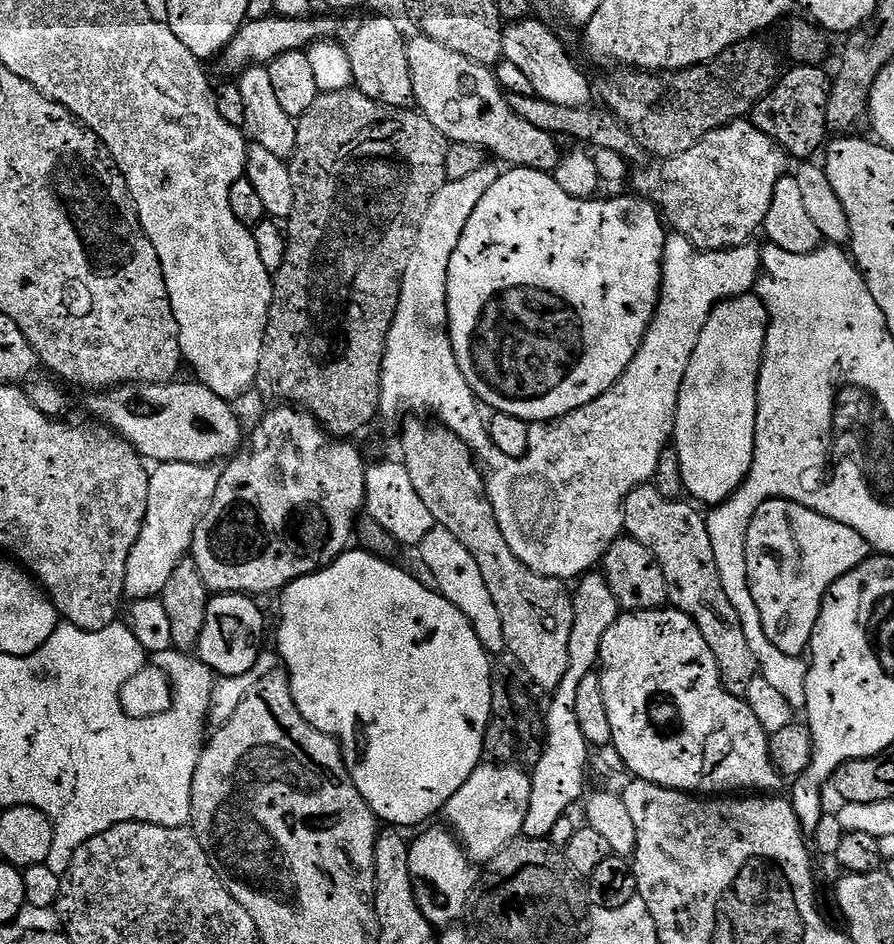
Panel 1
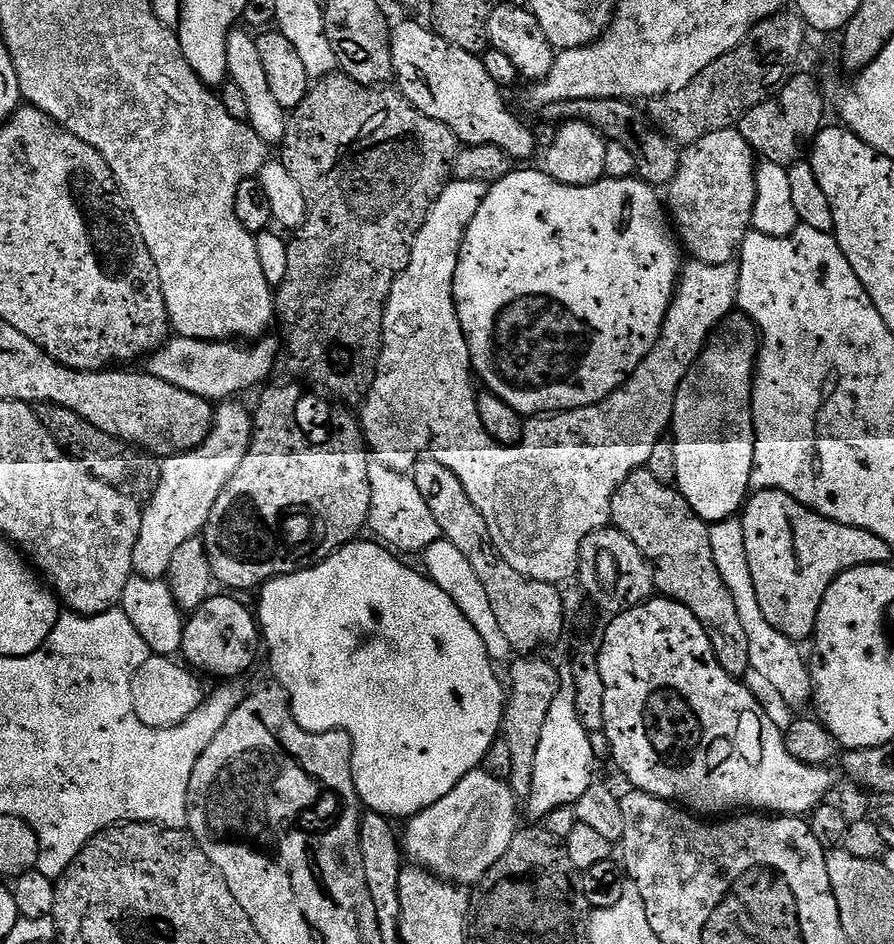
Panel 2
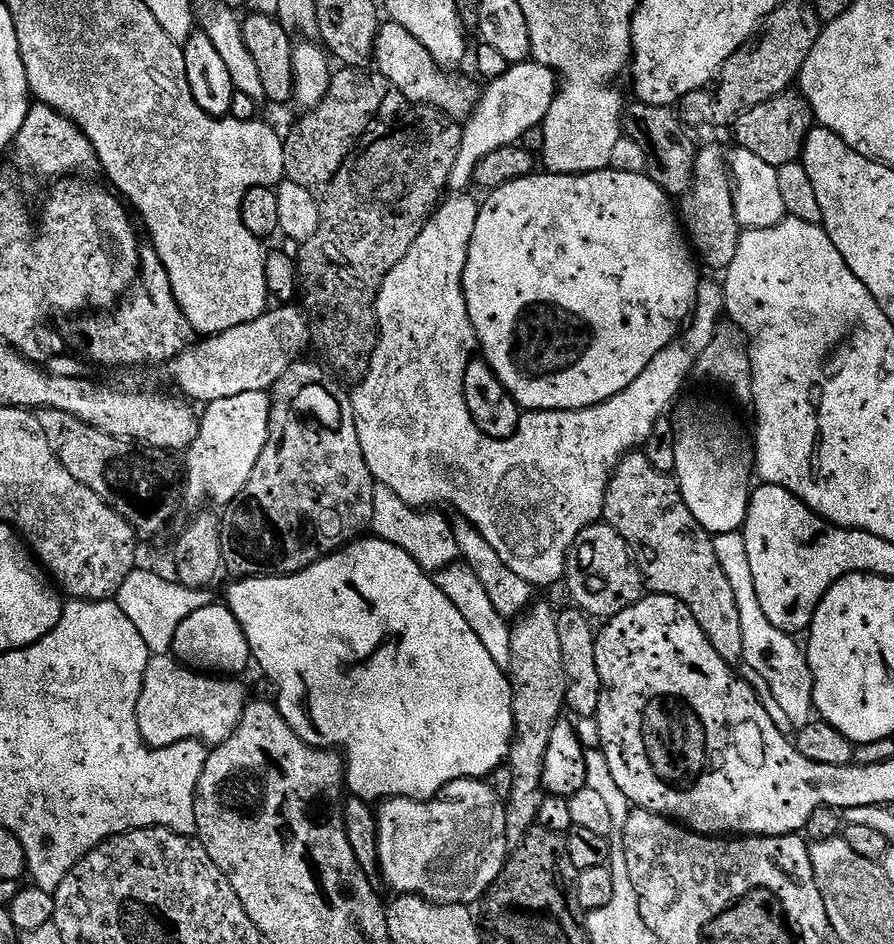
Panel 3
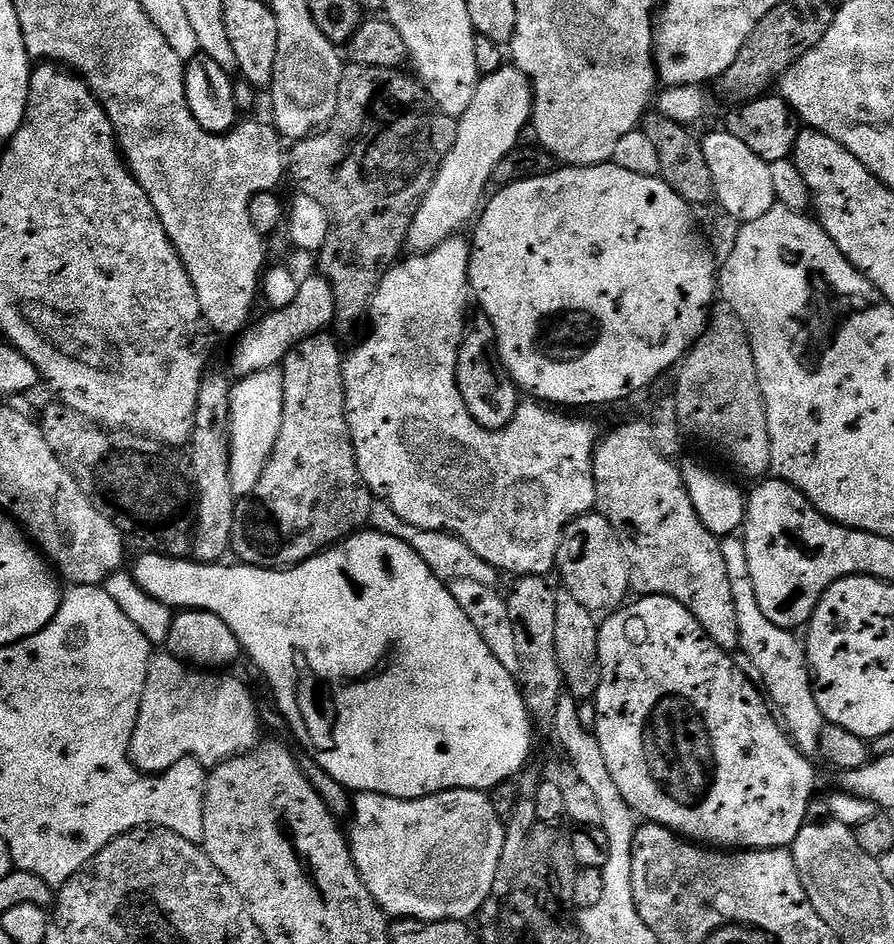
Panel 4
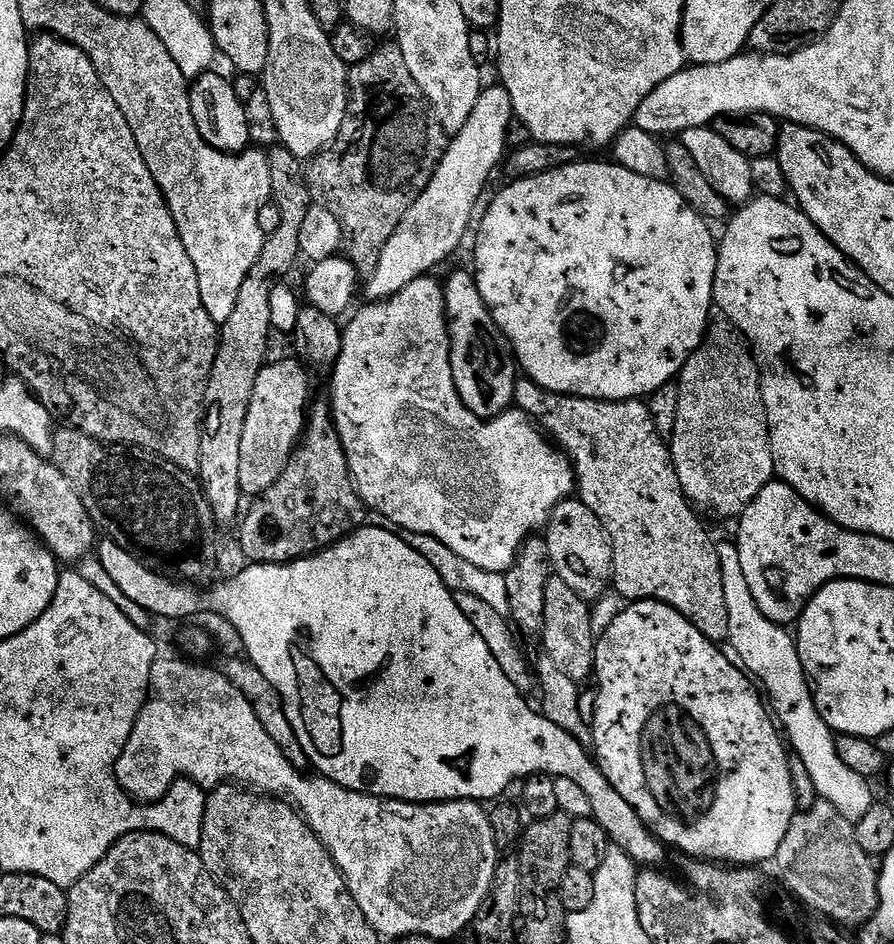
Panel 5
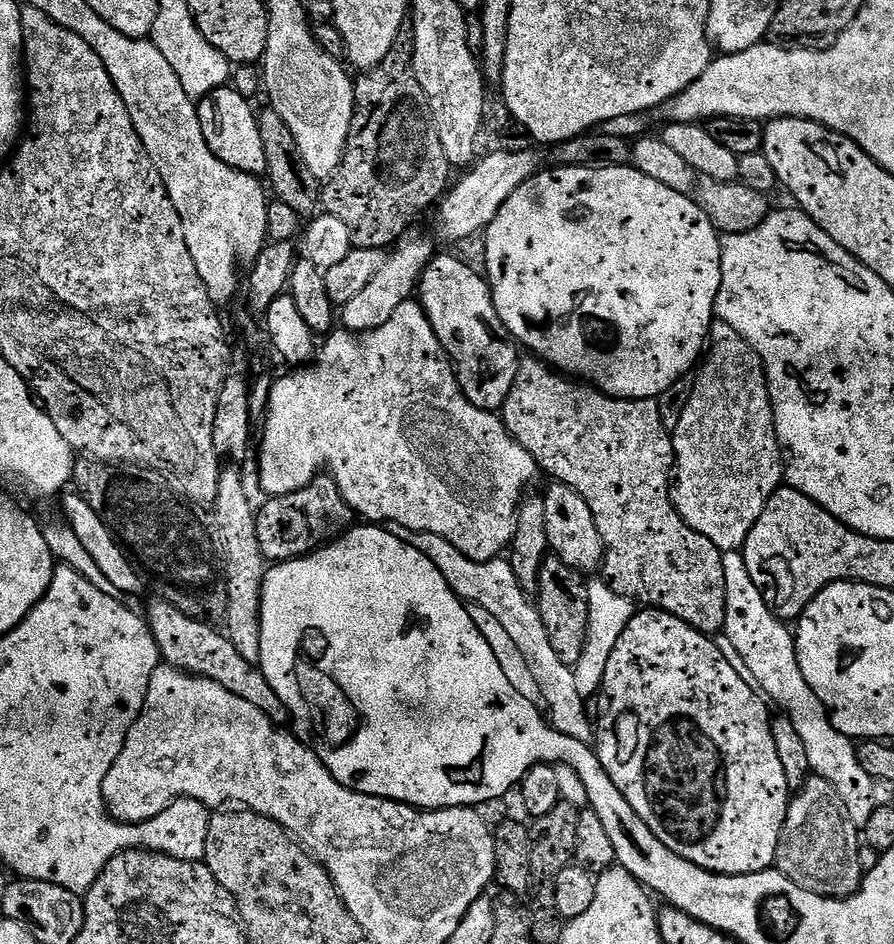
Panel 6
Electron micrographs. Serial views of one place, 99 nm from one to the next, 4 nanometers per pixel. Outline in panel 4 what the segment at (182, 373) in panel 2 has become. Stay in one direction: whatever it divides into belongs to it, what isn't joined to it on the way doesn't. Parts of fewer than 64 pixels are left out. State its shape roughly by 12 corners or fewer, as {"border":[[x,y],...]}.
{"border":[[304,278],[290,306],[238,339],[235,377],[279,367],[335,321],[327,279]]}

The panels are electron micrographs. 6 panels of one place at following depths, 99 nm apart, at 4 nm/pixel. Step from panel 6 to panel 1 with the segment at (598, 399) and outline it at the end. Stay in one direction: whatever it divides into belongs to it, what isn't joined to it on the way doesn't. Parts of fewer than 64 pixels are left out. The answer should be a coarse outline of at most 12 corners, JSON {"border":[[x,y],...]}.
{"border":[[651,483],[624,532],[662,566],[668,604],[702,630],[721,686],[758,675],[699,507]]}

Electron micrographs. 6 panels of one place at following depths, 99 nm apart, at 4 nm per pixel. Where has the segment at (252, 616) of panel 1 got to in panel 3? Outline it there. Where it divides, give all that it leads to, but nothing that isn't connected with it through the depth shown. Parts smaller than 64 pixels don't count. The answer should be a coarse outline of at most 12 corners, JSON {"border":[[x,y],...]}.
{"border":[[227,603],[178,626],[171,655],[193,670],[240,674],[252,651]]}

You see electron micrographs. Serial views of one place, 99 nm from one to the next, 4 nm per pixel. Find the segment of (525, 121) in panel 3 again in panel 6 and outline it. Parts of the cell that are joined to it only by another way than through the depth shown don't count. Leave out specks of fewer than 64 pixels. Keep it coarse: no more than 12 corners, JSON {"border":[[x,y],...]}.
{"border":[[404,238],[370,284],[338,312],[353,334],[390,322],[413,299],[434,255]]}

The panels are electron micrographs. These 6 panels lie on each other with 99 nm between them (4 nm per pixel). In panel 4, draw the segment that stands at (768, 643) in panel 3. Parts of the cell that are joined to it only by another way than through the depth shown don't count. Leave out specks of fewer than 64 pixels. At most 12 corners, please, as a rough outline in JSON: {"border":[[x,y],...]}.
{"border":[[739,539],[724,557],[739,651],[809,758],[826,721],[805,645],[758,606]]}

